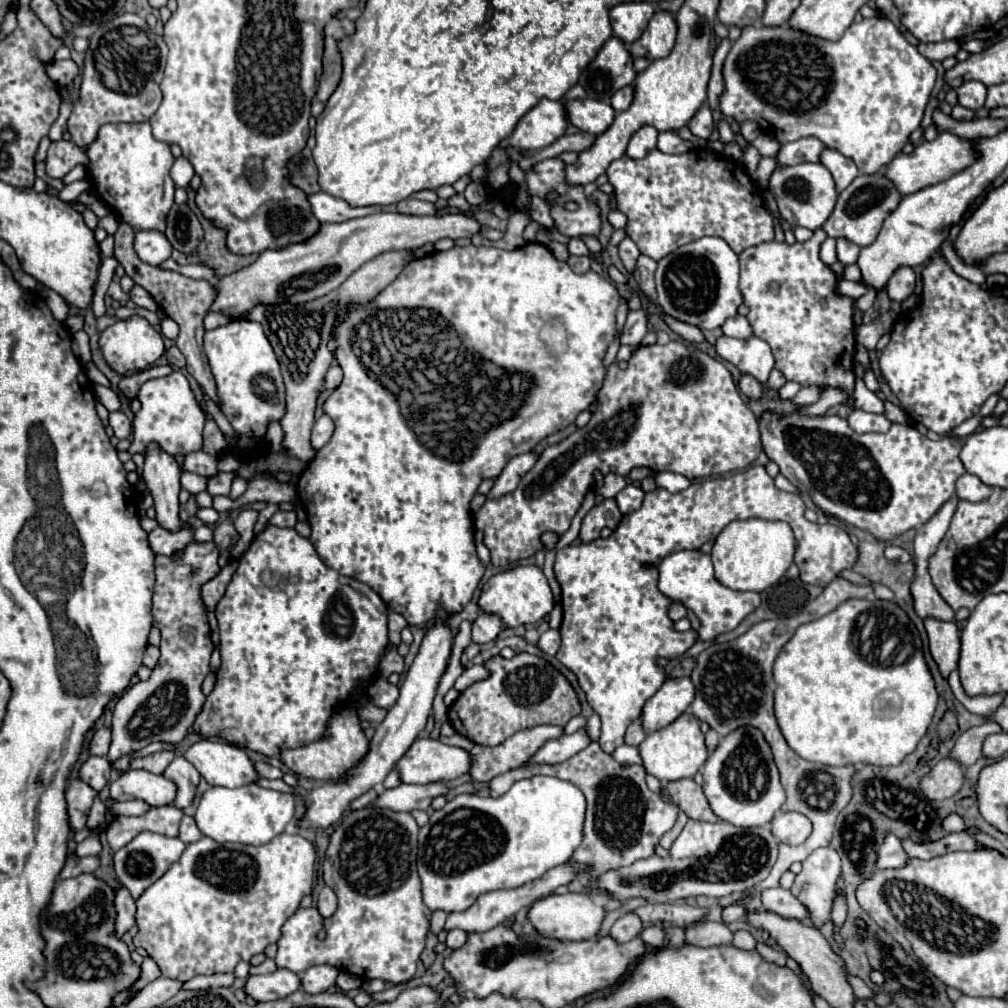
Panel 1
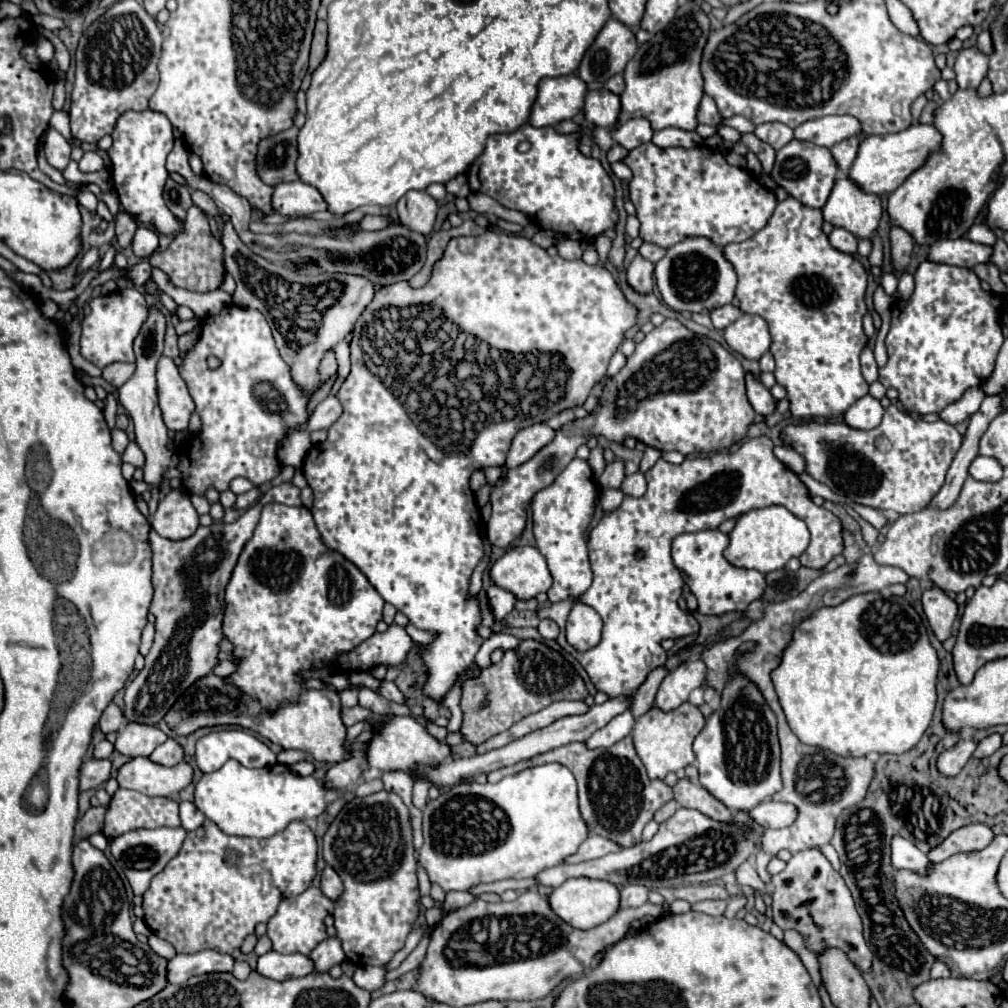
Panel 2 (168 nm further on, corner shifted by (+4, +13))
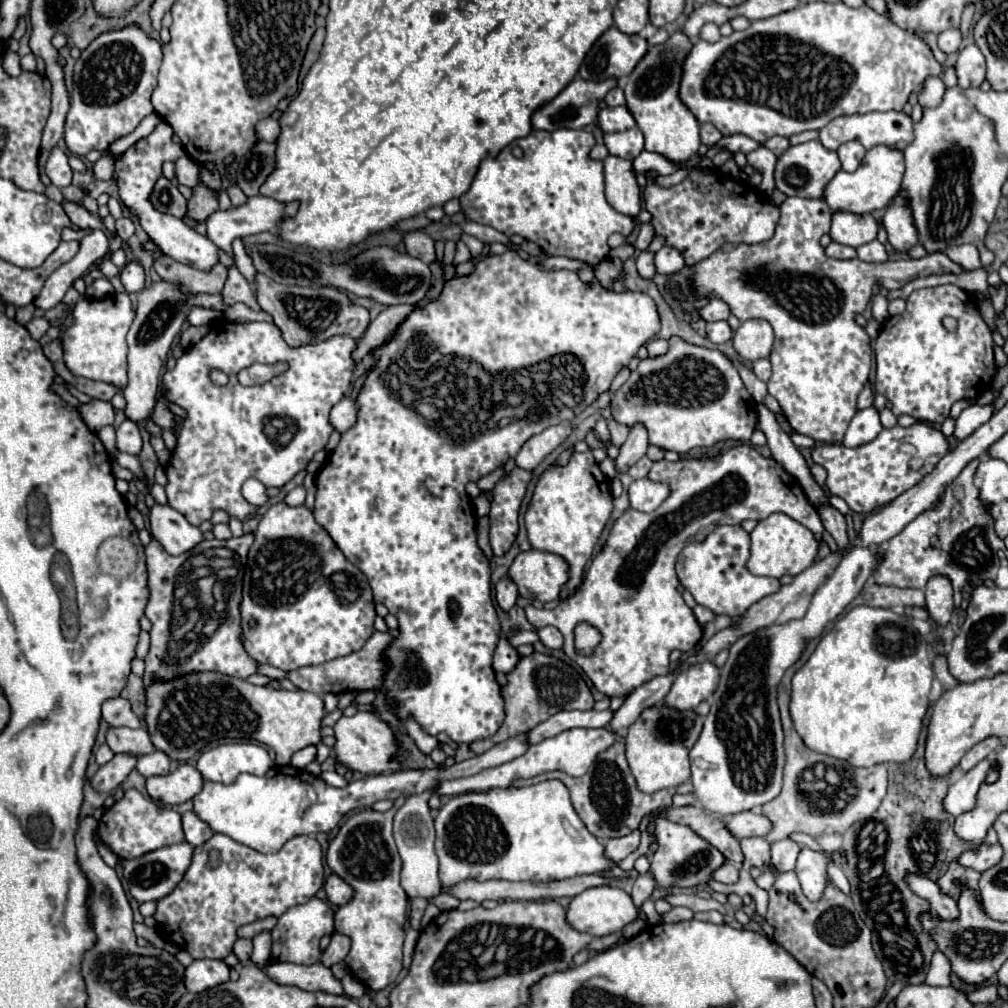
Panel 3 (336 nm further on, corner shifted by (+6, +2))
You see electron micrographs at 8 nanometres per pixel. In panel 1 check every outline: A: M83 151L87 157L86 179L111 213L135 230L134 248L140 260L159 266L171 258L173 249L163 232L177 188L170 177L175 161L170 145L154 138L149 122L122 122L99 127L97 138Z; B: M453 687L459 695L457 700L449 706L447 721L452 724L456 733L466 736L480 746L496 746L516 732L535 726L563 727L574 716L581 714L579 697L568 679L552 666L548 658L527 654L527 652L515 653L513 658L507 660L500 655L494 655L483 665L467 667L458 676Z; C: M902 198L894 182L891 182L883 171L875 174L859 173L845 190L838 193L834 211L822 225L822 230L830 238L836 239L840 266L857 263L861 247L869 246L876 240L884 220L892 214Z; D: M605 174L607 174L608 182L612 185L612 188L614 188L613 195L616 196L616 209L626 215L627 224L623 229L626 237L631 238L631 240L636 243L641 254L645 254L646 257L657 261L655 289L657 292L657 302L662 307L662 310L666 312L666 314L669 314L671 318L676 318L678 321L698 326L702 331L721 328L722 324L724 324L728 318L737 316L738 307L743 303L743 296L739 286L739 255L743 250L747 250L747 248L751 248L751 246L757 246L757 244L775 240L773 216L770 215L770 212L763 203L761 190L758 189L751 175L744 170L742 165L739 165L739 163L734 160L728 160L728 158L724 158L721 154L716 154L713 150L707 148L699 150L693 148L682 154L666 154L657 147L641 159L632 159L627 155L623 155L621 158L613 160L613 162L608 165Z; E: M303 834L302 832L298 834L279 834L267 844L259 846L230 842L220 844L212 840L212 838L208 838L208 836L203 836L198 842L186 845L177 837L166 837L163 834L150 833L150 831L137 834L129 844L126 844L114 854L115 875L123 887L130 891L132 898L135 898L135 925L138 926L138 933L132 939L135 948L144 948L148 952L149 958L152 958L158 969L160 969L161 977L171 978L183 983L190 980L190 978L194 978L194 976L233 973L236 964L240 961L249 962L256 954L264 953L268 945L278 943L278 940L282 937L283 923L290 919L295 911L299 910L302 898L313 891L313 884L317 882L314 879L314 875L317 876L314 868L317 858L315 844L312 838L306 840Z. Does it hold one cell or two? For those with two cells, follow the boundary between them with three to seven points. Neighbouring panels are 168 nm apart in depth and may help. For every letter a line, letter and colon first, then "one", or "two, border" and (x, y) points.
A: two, border (162, 231), (159, 229), (142, 229), (135, 232)
B: two, border (483, 665), (488, 672), (487, 676), (474, 681), (459, 693)
C: two, border (836, 239), (838, 237), (845, 237), (860, 247)
D: two, border (739, 254), (719, 236), (703, 236), (680, 245), (672, 252), (656, 260)
E: two, border (186, 845), (177, 860), (135, 899)

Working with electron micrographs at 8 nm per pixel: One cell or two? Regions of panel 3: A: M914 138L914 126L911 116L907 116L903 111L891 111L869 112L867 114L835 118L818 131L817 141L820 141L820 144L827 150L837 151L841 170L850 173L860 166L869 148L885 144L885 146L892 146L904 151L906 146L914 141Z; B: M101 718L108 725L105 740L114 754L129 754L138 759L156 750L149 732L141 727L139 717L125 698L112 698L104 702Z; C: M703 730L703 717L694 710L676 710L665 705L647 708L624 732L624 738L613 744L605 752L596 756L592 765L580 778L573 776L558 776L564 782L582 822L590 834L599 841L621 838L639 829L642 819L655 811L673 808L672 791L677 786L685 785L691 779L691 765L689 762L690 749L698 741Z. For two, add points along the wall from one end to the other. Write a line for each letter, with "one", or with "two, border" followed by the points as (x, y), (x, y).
A: two, border (837, 150), (843, 143), (853, 139), (866, 150)
B: two, border (141, 727), (110, 726), (108, 728)
C: two, border (624, 738), (624, 754), (636, 786), (645, 792), (664, 788), (672, 790)

